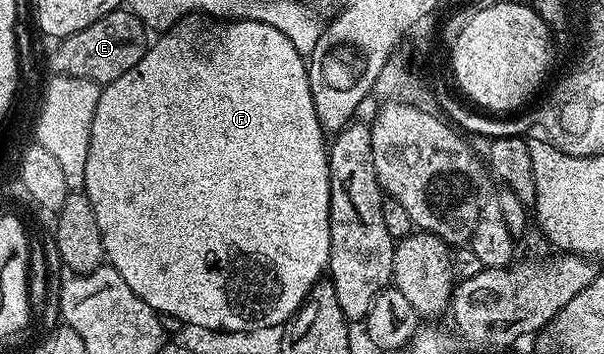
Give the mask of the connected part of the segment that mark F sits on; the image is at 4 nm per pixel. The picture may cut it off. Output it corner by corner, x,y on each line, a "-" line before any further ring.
230,20
218,30
214,42
210,42
206,47
194,47
194,30
187,24
179,25
169,32
163,33
158,43
151,45
146,51
146,55
140,60
140,64
128,68
124,76
116,76
107,86
101,87
102,94
99,96
99,103
96,104
95,118
92,120
91,140
88,144
87,167
84,171
84,193
92,204
92,212
96,212
96,224
100,224
100,236
106,249
105,261
113,266
120,276
159,315
167,314
177,318
183,324
199,325
210,330
222,330
228,333
248,332
250,329
267,328
273,325
283,325
289,322
292,315
300,309
303,300
308,296
311,288
327,273
330,265
330,155
328,153
328,138
322,129
320,120
316,116
316,104
312,104
312,88
308,80
308,62
296,48
292,48
292,40
284,36
277,28
272,28
272,24
260,24
259,22
247,22
245,20

